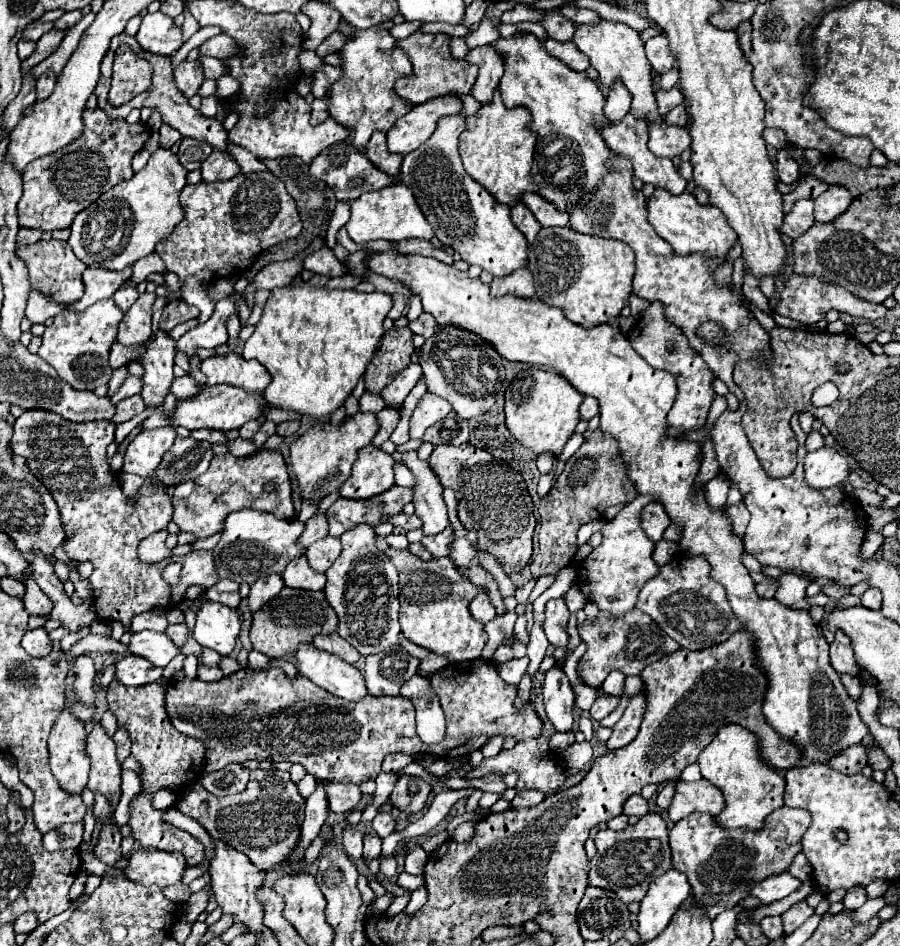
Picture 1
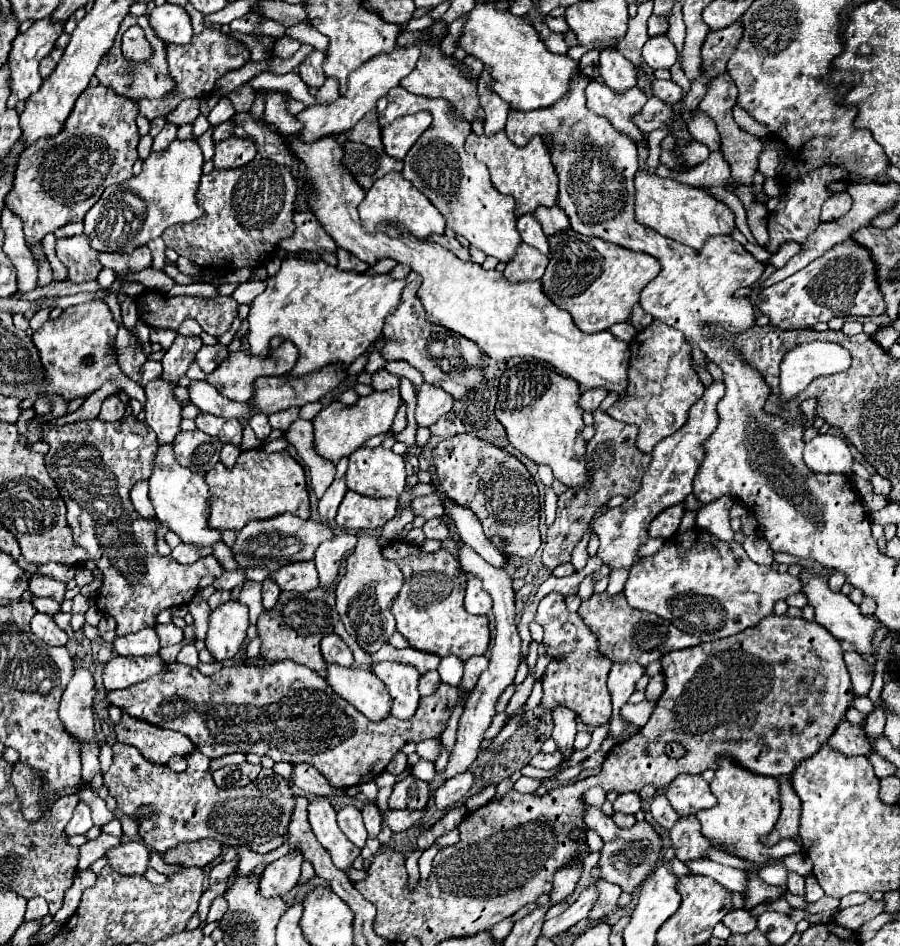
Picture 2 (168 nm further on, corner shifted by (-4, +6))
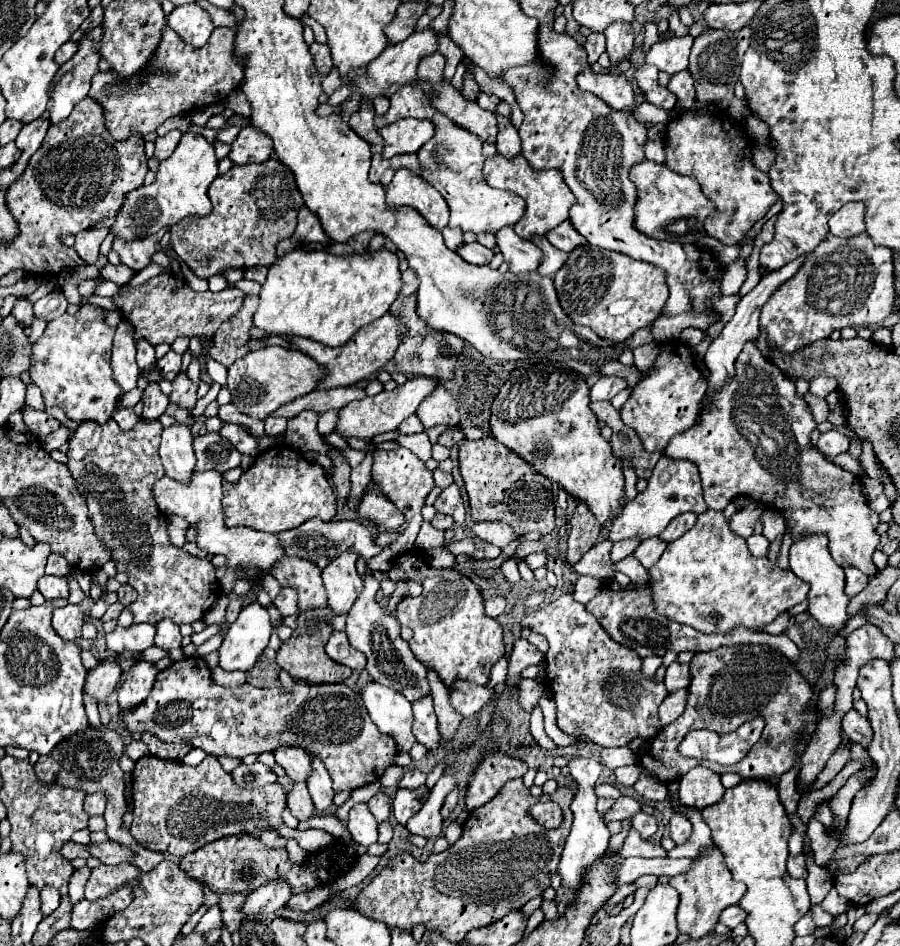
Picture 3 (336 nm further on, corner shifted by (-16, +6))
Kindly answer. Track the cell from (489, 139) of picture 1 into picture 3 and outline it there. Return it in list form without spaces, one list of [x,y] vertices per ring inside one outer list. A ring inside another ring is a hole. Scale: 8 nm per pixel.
[[[494,154],[484,162],[484,180],[492,188],[512,190],[526,202],[524,218],[514,226],[516,234],[522,238],[530,238],[532,234],[546,234],[548,230],[556,228],[560,222],[568,220],[568,210],[574,204],[574,194],[566,186],[558,168],[550,170],[534,170],[522,154],[514,158],[504,158],[502,154]]]

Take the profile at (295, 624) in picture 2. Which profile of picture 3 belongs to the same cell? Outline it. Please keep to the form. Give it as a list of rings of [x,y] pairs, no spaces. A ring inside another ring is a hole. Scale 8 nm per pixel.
[[[328,606],[324,608],[308,608],[308,610],[300,610],[298,612],[298,626],[294,628],[292,636],[282,642],[282,646],[278,648],[276,654],[276,664],[280,668],[284,668],[294,680],[306,680],[306,682],[344,682],[352,670],[348,666],[340,666],[338,662],[334,662],[332,658],[328,658],[324,646],[332,634],[332,624],[330,620],[336,614],[332,610],[328,610]]]

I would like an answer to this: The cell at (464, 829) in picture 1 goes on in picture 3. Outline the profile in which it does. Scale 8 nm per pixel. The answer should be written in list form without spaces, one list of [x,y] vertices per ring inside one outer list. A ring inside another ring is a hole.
[[[450,822],[450,824],[446,826],[446,832],[444,832],[444,838],[448,840],[448,844],[450,844],[450,846],[456,844],[456,842],[460,840],[460,836],[462,836],[462,826],[458,826],[456,822]]]

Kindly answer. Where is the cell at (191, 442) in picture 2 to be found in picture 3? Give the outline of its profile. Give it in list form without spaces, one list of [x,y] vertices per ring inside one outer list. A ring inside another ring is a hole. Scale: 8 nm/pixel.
[[[206,432],[204,436],[194,438],[194,452],[196,452],[196,470],[218,470],[226,472],[230,468],[240,466],[242,454],[216,432]]]

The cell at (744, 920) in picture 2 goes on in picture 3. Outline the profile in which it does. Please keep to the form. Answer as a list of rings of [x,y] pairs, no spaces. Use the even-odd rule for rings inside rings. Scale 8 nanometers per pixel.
[[[728,906],[728,910],[724,910],[724,914],[720,916],[720,922],[726,924],[728,928],[736,928],[738,924],[746,922],[746,912],[740,906]]]

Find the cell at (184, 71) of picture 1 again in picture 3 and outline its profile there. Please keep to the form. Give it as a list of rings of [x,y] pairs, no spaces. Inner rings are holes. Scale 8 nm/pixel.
[[[216,28],[204,48],[194,48],[184,42],[174,30],[164,30],[162,42],[150,66],[142,74],[120,80],[112,70],[98,72],[92,78],[90,96],[96,98],[106,112],[106,126],[116,140],[130,134],[146,136],[156,132],[168,118],[194,112],[198,108],[218,104],[244,80],[244,60],[234,52],[236,32],[232,28]]]

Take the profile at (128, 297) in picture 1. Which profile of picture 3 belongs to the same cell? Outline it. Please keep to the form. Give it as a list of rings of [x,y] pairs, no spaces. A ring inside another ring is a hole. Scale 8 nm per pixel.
[[[144,338],[138,342],[138,356],[136,356],[136,360],[138,360],[140,370],[148,370],[148,368],[150,368],[150,364],[154,364],[154,362],[156,362],[154,346],[152,346],[148,340],[144,340]]]

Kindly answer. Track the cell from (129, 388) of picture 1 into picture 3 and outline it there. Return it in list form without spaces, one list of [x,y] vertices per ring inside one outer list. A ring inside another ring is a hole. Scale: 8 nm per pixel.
[[[172,350],[164,358],[158,360],[158,370],[162,374],[166,374],[166,372],[180,372],[180,366],[182,366],[182,356],[174,354]]]

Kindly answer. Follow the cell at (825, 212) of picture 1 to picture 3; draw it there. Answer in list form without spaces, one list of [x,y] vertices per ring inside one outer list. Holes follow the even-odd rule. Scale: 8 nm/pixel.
[[[848,202],[830,218],[830,234],[834,236],[856,236],[864,230],[864,202]]]

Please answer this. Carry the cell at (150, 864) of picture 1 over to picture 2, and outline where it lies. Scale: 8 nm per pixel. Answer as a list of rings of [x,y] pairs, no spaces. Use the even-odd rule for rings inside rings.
[[[122,842],[110,850],[106,850],[106,858],[112,870],[120,874],[144,874],[148,868],[148,848],[142,842]]]

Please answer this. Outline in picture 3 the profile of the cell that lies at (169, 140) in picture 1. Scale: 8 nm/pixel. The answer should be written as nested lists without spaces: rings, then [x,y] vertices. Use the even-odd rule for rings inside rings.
[[[172,130],[172,132],[168,132],[166,136],[160,136],[160,138],[156,140],[156,154],[154,154],[154,156],[156,156],[158,160],[168,158],[168,156],[174,152],[174,148],[178,146],[180,136],[182,136],[180,130]]]

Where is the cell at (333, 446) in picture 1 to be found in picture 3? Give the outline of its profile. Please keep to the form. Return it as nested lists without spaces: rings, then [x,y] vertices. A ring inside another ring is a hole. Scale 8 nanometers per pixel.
[[[410,378],[406,384],[398,386],[394,392],[384,390],[378,396],[366,396],[364,400],[350,402],[342,410],[338,410],[336,432],[342,434],[344,438],[366,438],[366,440],[370,440],[370,438],[374,438],[382,432],[396,430],[404,418],[408,418],[416,412],[420,402],[434,390],[434,386],[436,386],[436,380],[432,380],[432,378]]]

